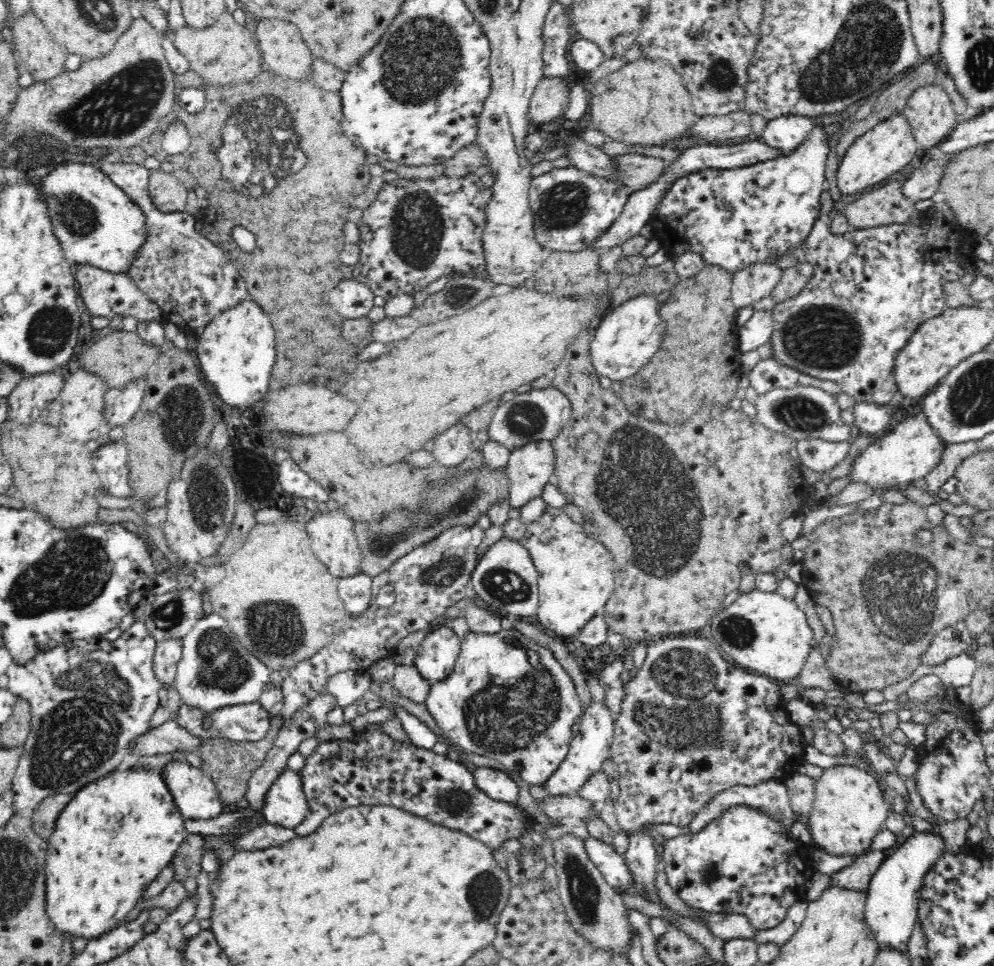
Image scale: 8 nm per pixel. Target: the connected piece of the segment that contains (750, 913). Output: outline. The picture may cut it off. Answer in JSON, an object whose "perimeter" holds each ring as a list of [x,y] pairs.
{"perimeter":[[[733,804],[731,807],[726,807],[723,810],[720,818],[714,820],[707,825],[704,825],[700,830],[694,831],[688,834],[678,835],[668,841],[666,841],[663,852],[660,854],[659,859],[664,863],[664,870],[667,876],[668,884],[670,888],[684,901],[688,906],[705,912],[714,912],[716,914],[743,914],[750,919],[750,923],[757,930],[766,930],[775,928],[778,924],[781,924],[788,912],[788,908],[794,904],[794,902],[801,901],[805,898],[806,884],[810,877],[815,873],[810,864],[810,852],[812,849],[808,844],[798,842],[792,836],[793,824],[786,825],[782,819],[770,815],[768,811],[760,809],[758,807],[752,807],[747,804]]]}

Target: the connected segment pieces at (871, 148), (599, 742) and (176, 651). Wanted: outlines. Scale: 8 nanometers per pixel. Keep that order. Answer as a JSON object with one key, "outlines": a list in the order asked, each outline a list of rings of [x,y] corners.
{"outlines":[[[[904,110],[887,116],[877,122],[864,135],[856,139],[856,142],[846,150],[844,158],[839,161],[837,168],[837,186],[843,194],[862,192],[866,188],[876,186],[890,178],[892,174],[900,172],[914,160],[916,153],[920,153],[920,146],[912,134],[908,117]]],[[[591,700],[590,704],[583,709],[580,722],[576,724],[576,735],[570,744],[570,748],[560,768],[546,782],[552,795],[573,796],[578,792],[582,783],[593,772],[601,769],[602,761],[611,756],[610,747],[615,736],[614,715],[610,708],[601,700]]],[[[169,638],[156,643],[153,656],[154,673],[160,682],[166,684],[166,688],[175,682],[177,664],[183,653],[182,642],[182,638]]]]}

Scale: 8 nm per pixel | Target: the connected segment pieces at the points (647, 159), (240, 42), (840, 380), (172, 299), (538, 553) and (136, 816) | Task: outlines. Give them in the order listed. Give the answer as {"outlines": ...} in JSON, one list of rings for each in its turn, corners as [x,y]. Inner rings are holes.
{"outlines":[[[[627,154],[616,156],[612,161],[620,169],[620,180],[631,191],[637,191],[653,182],[667,167],[664,159],[646,155]]],[[[224,14],[216,20],[212,27],[194,29],[188,27],[177,28],[173,36],[173,43],[176,49],[188,59],[190,67],[208,84],[248,84],[260,70],[262,64],[260,58],[256,60],[256,48],[258,47],[253,26],[248,21],[239,24],[230,18],[230,15]],[[224,74],[240,74],[240,76],[224,76]]],[[[935,199],[936,204],[933,212],[931,207],[922,213],[917,211],[914,214],[912,224],[890,224],[876,228],[855,229],[834,236],[828,230],[829,225],[827,220],[816,220],[813,224],[811,235],[804,242],[807,248],[806,254],[804,254],[805,260],[813,266],[814,275],[795,297],[788,297],[774,307],[772,311],[774,319],[774,330],[771,336],[772,356],[776,357],[776,360],[782,361],[784,365],[788,365],[804,374],[810,374],[814,378],[818,377],[822,380],[835,382],[841,388],[841,392],[846,392],[846,394],[852,396],[856,403],[867,402],[884,406],[891,404],[892,400],[894,400],[894,394],[899,392],[896,379],[894,378],[894,368],[898,352],[908,344],[908,340],[912,338],[912,334],[916,332],[916,329],[925,320],[940,316],[940,313],[945,311],[948,306],[941,292],[941,284],[946,281],[958,281],[965,273],[963,260],[968,259],[969,261],[976,257],[974,254],[974,243],[976,242],[974,236],[970,235],[955,221],[951,208],[943,199]]],[[[122,161],[117,163],[99,162],[97,165],[112,182],[120,186],[130,199],[140,206],[140,209],[146,215],[145,223],[148,227],[148,240],[140,248],[140,252],[136,254],[137,262],[134,262],[132,268],[128,268],[126,273],[134,279],[134,283],[138,285],[138,288],[148,295],[148,299],[162,308],[163,314],[180,314],[182,320],[186,320],[190,328],[200,328],[200,326],[205,326],[214,315],[226,311],[227,308],[235,307],[245,298],[250,298],[243,274],[237,271],[232,260],[220,248],[197,232],[197,218],[186,211],[164,213],[155,207],[149,195],[149,170],[144,165],[129,164]]],[[[546,508],[546,512],[539,520],[529,523],[523,536],[517,540],[532,557],[538,571],[537,586],[539,589],[540,606],[534,618],[564,636],[564,638],[576,637],[577,632],[584,628],[585,624],[596,614],[601,614],[606,601],[614,592],[614,560],[612,553],[608,552],[606,545],[598,538],[588,534],[580,524],[573,522],[562,509]]],[[[131,767],[114,770],[91,780],[71,795],[60,811],[54,832],[47,841],[45,866],[46,911],[61,932],[89,940],[118,928],[122,918],[137,903],[148,883],[166,867],[185,839],[186,822],[180,814],[162,769]]]]}

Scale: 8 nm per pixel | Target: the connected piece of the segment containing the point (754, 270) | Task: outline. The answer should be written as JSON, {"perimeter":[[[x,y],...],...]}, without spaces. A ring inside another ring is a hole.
{"perimeter":[[[755,262],[733,274],[732,304],[738,308],[750,306],[772,294],[782,278],[782,269],[774,263]]]}

